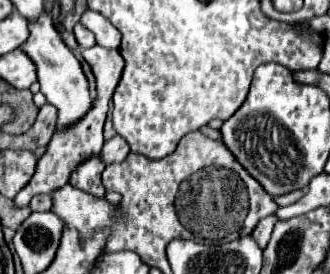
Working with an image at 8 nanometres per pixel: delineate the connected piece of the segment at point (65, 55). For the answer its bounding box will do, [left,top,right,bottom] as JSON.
[22,16,92,128]

